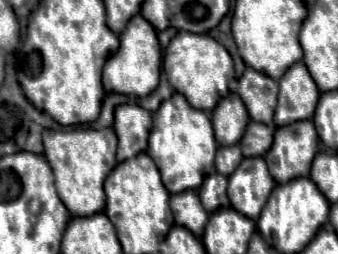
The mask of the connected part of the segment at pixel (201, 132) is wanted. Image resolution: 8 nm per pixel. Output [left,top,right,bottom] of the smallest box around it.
[146,93,218,193]

